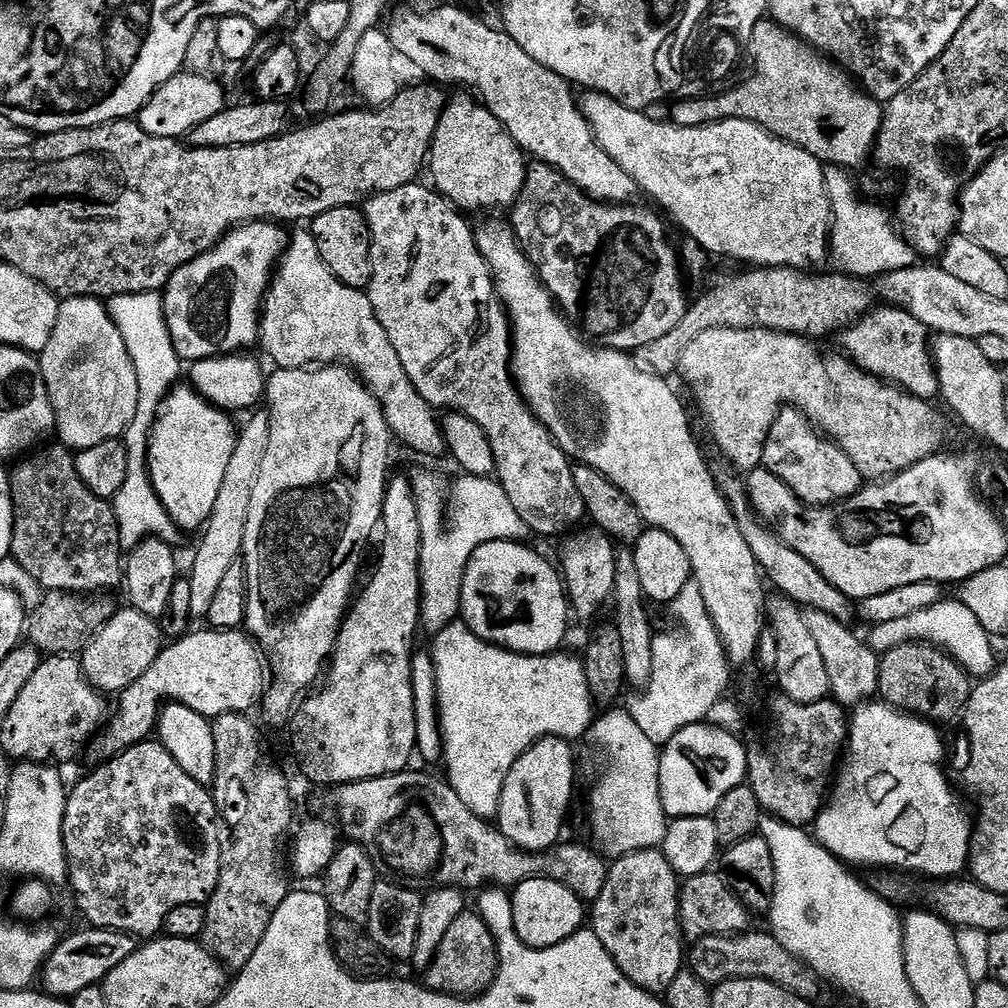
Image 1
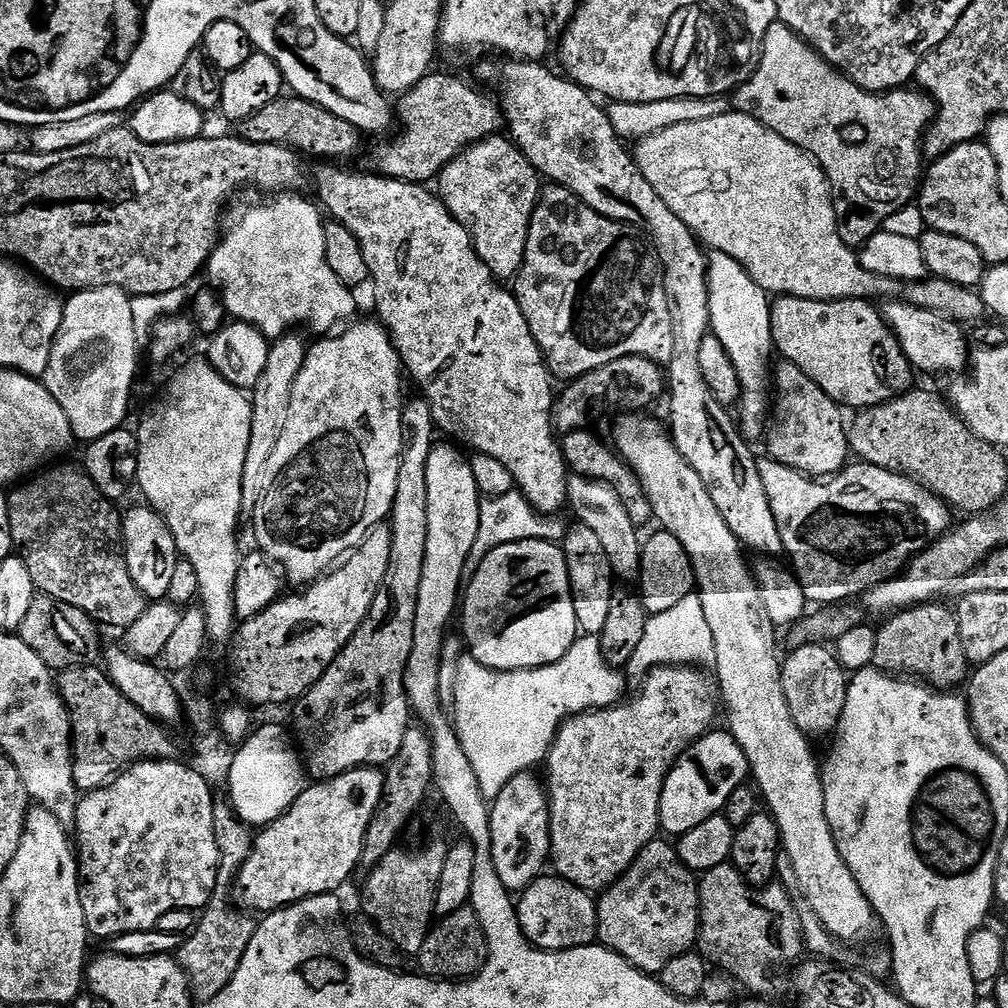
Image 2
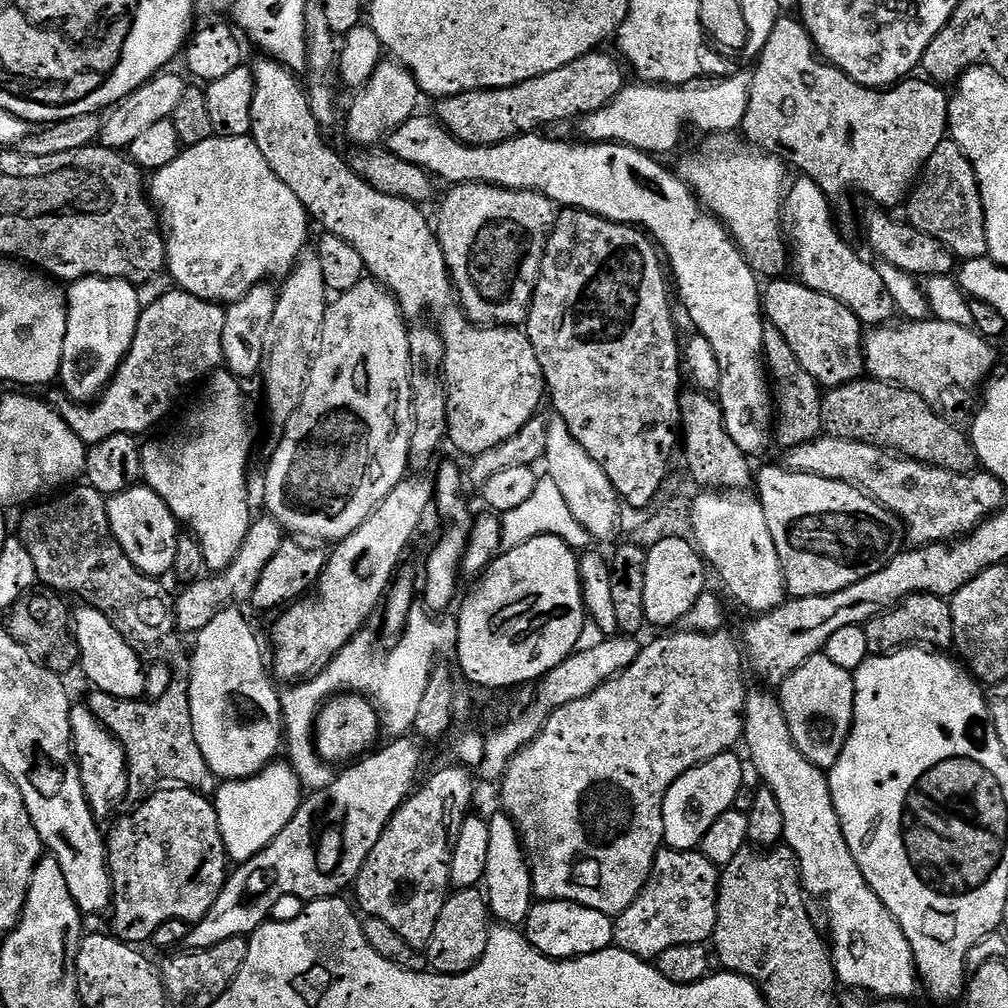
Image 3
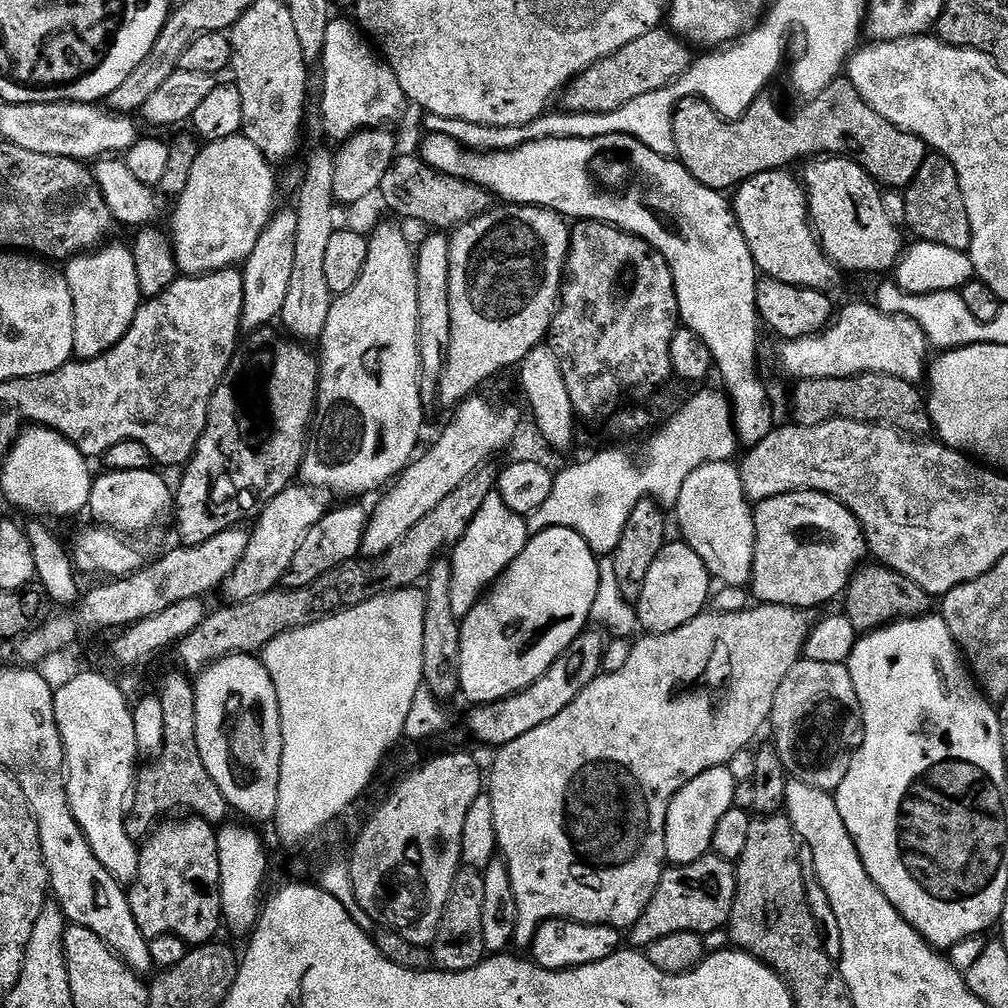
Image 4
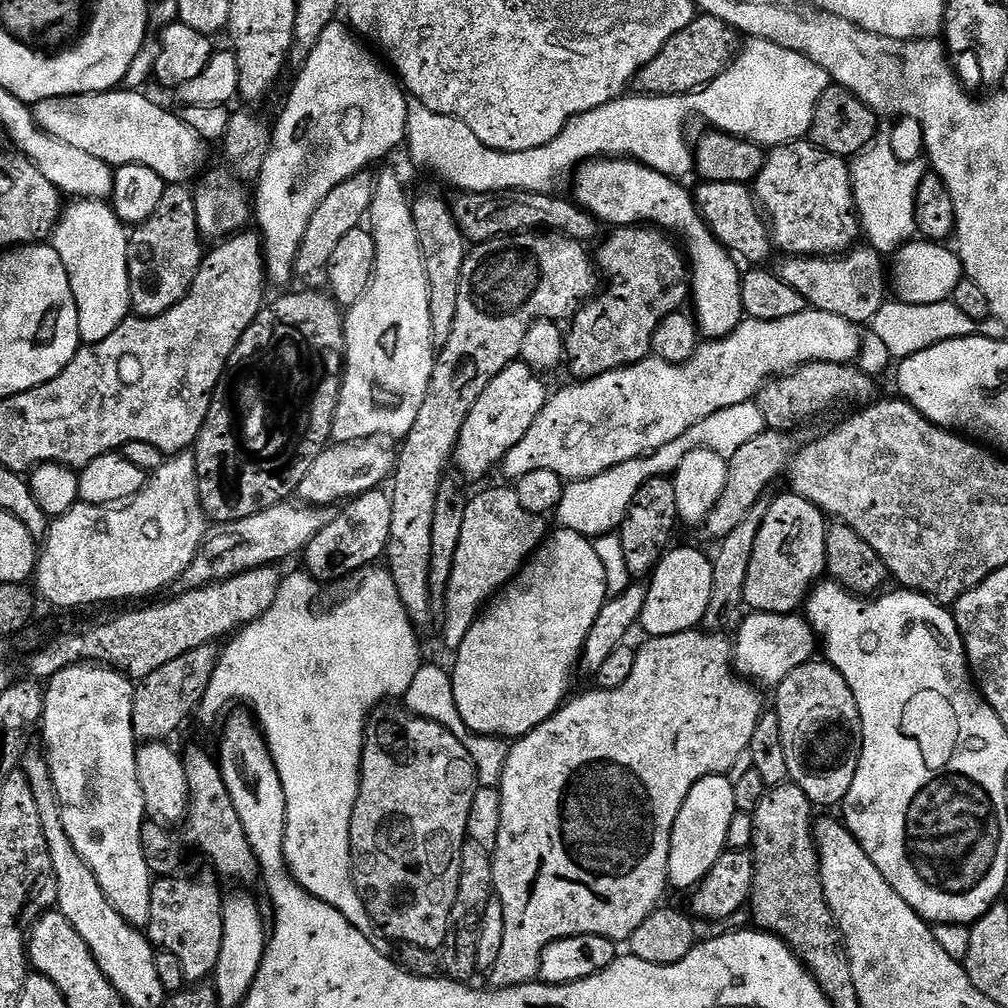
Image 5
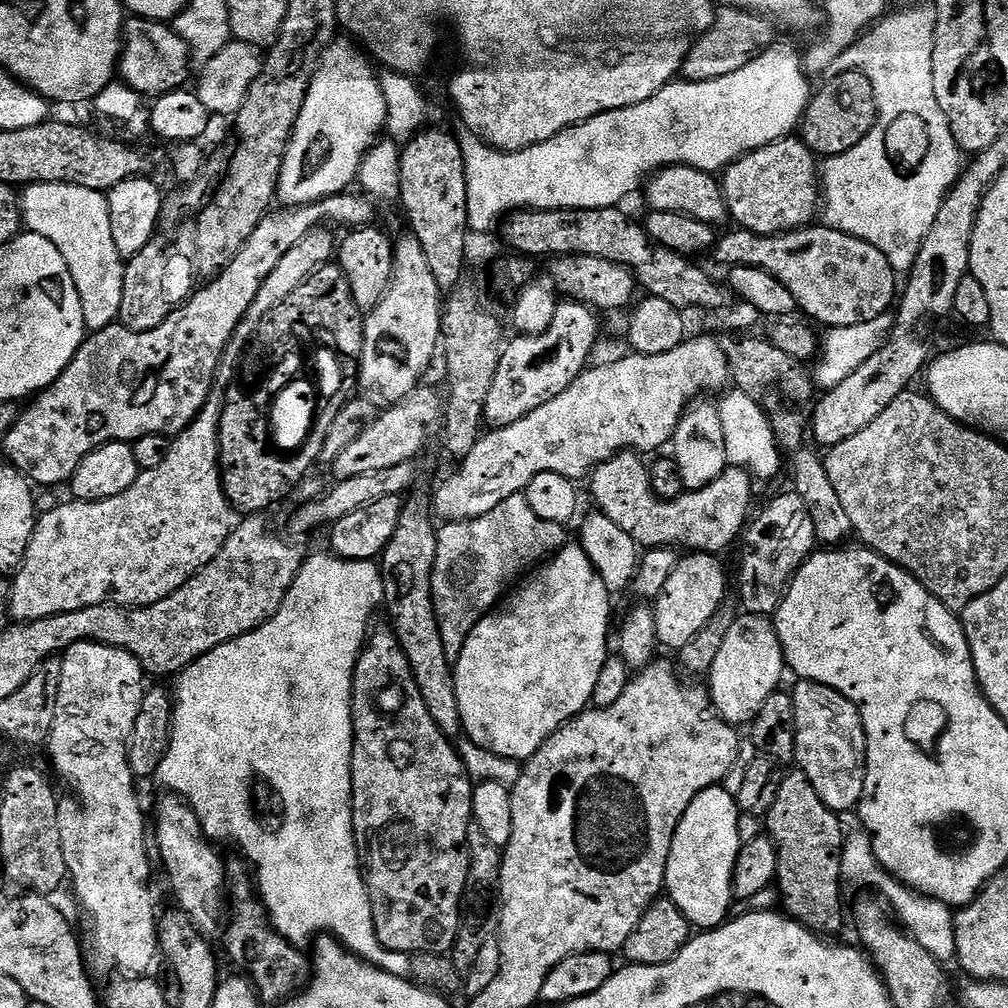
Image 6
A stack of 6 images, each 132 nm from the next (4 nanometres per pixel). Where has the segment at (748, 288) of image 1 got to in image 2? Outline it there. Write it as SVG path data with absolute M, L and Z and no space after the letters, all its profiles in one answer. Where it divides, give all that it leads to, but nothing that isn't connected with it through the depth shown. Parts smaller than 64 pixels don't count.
M627 356L614 358L614 362L606 362L606 366L598 366L598 370L590 370L578 379L571 381L564 393L555 397L552 405L552 427L557 433L567 434L583 429L584 424L592 416L596 407L621 408L624 414L636 414L648 410L659 396L666 392L666 372L650 358Z

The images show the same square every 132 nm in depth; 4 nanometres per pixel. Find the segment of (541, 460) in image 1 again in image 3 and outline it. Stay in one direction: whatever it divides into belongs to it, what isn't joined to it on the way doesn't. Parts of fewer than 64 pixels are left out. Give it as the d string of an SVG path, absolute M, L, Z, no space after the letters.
M260 58L257 64L251 65L252 73L256 79L256 89L254 90L254 102L252 103L252 131L250 133L253 142L258 146L258 150L262 150L262 158L266 158L266 162L270 166L270 170L282 182L286 182L286 186L290 186L290 190L294 190L294 198L298 198L298 202L302 202L302 206L308 211L309 217L313 221L316 220L321 224L321 229L324 232L332 232L338 238L342 238L346 242L350 242L350 246L354 246L354 250L358 250L358 254L362 254L362 262L366 269L367 275L371 279L381 283L393 296L396 297L396 303L400 305L400 311L408 318L420 318L423 312L429 312L431 319L434 321L437 328L442 334L442 342L444 343L444 385L448 391L448 440L460 452L465 452L468 458L482 454L491 448L497 448L502 442L506 442L506 438L514 438L514 434L518 434L518 430L522 430L522 426L526 426L526 422L530 422L530 418L534 418L541 411L540 399L543 401L546 396L544 386L544 375L542 374L542 366L538 362L538 354L534 354L534 346L530 346L530 338L527 331L521 330L516 326L481 326L472 323L468 316L464 313L464 309L460 306L460 301L456 295L456 287L452 285L452 276L448 272L446 266L446 258L440 249L440 240L436 237L436 228L433 225L428 225L426 217L420 213L421 205L411 200L403 200L402 198L394 198L390 194L382 194L378 190L374 190L374 186L370 186L366 181L357 176L355 171L324 141L322 126L314 118L314 114L310 110L310 102L308 101L308 93L305 85L298 81L297 73L292 72L286 66L282 66L274 59Z

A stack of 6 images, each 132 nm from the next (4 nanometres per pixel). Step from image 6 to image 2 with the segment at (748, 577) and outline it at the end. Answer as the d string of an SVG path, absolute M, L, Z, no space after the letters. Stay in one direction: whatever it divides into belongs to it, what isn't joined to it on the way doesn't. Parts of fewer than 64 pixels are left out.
M771 458L757 459L756 465L758 474L762 474L762 487L766 489L766 498L770 498L770 510L774 514L774 522L778 522L778 534L782 534L784 556L787 559L792 559L791 567L795 569L796 576L800 579L805 601L812 603L813 600L816 606L836 606L841 602L851 601L848 600L851 596L863 597L864 593L869 592L874 586L892 579L893 576L899 576L908 567L908 561L913 556L917 556L919 552L926 550L933 542L940 539L945 532L949 531L950 525L953 523L951 516L953 513L945 501L922 487L921 484L917 484L909 476L901 476L898 472L891 472L889 468L879 468L863 462L852 462L845 467L843 472L821 482L819 479L804 476L790 466L782 466L782 462Z

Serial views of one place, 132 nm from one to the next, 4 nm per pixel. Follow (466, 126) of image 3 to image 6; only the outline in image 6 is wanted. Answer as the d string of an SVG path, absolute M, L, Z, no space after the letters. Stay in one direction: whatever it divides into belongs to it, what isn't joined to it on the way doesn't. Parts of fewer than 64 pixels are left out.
M721 7L712 17L710 30L706 30L693 42L686 54L682 67L682 76L687 83L710 82L714 78L726 78L734 70L742 70L746 62L758 58L767 48L773 47L772 40L778 36L777 29L766 16L756 12L747 12L744 8Z

